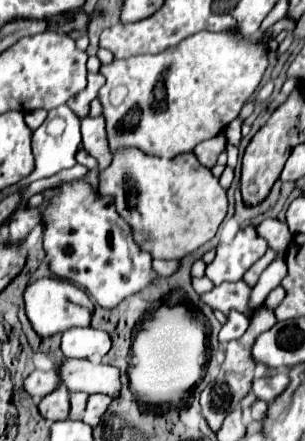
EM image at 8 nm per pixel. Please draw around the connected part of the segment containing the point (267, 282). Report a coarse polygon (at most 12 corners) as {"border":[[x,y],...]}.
{"border":[[283,258],[271,262],[251,292],[251,310],[287,276]]}

